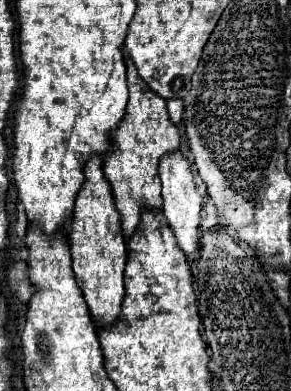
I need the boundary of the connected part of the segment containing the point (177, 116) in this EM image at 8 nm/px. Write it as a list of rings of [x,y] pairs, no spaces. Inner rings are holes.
[[[172,98],[168,100],[168,112],[174,124],[178,124],[182,120],[182,112],[184,112],[184,102],[180,98]]]

